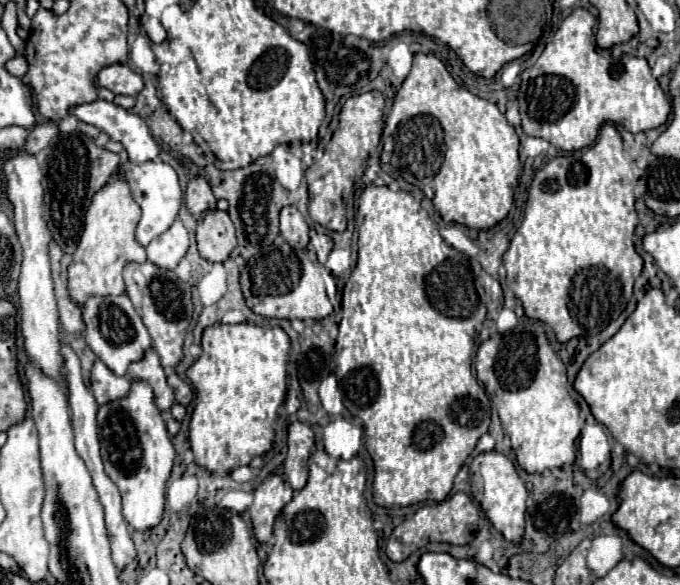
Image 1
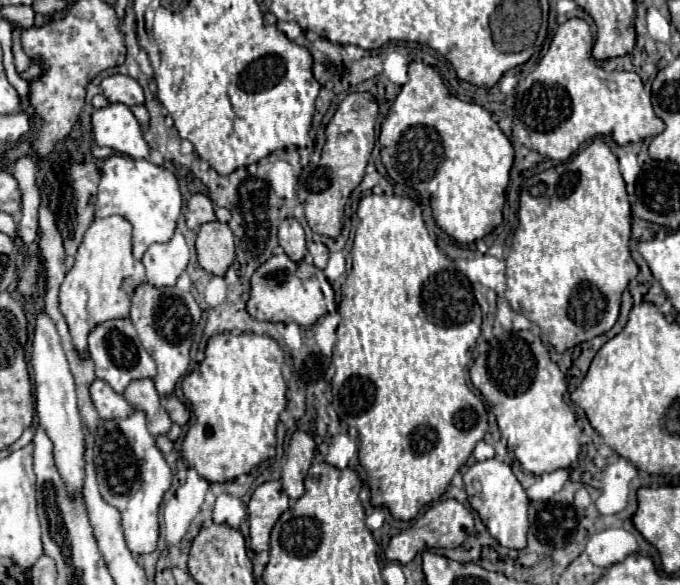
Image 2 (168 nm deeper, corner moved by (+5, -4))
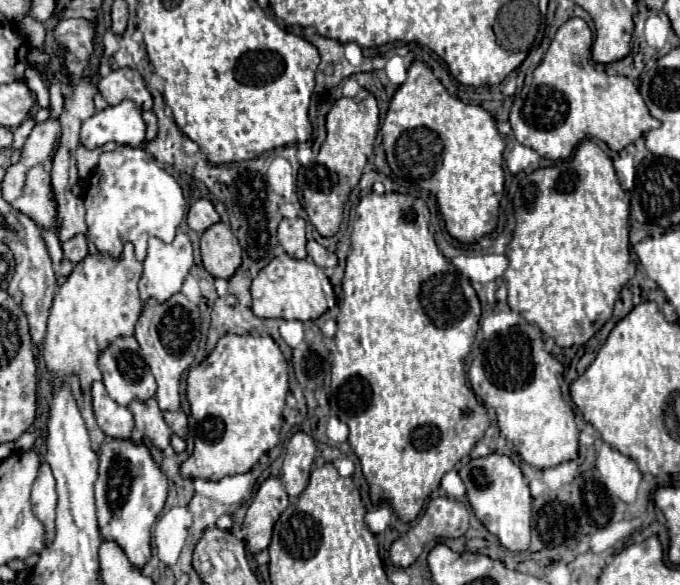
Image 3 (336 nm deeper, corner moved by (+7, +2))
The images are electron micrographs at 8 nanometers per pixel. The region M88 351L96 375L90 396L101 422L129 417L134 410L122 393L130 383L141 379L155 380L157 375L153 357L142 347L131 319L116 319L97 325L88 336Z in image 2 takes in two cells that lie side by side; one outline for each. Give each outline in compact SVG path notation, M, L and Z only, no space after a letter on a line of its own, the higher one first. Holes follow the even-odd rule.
M130 318L97 325L88 336L88 351L94 363L96 379L105 381L115 393L122 394L130 383L141 379L155 380L157 375L153 357L142 347Z
M96 379L90 387L90 396L101 422L127 418L134 413L132 405L122 394L115 393L105 381Z

